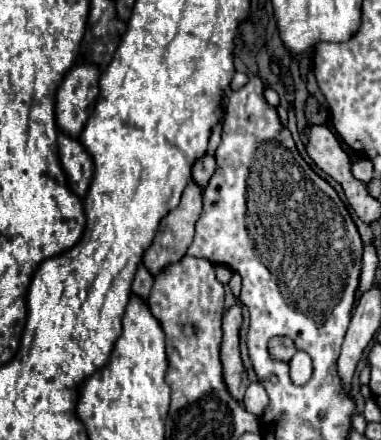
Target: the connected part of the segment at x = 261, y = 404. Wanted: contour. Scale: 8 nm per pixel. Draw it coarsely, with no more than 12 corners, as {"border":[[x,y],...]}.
{"border":[[251,383],[243,405],[261,417],[269,405],[269,395],[261,383]]}

